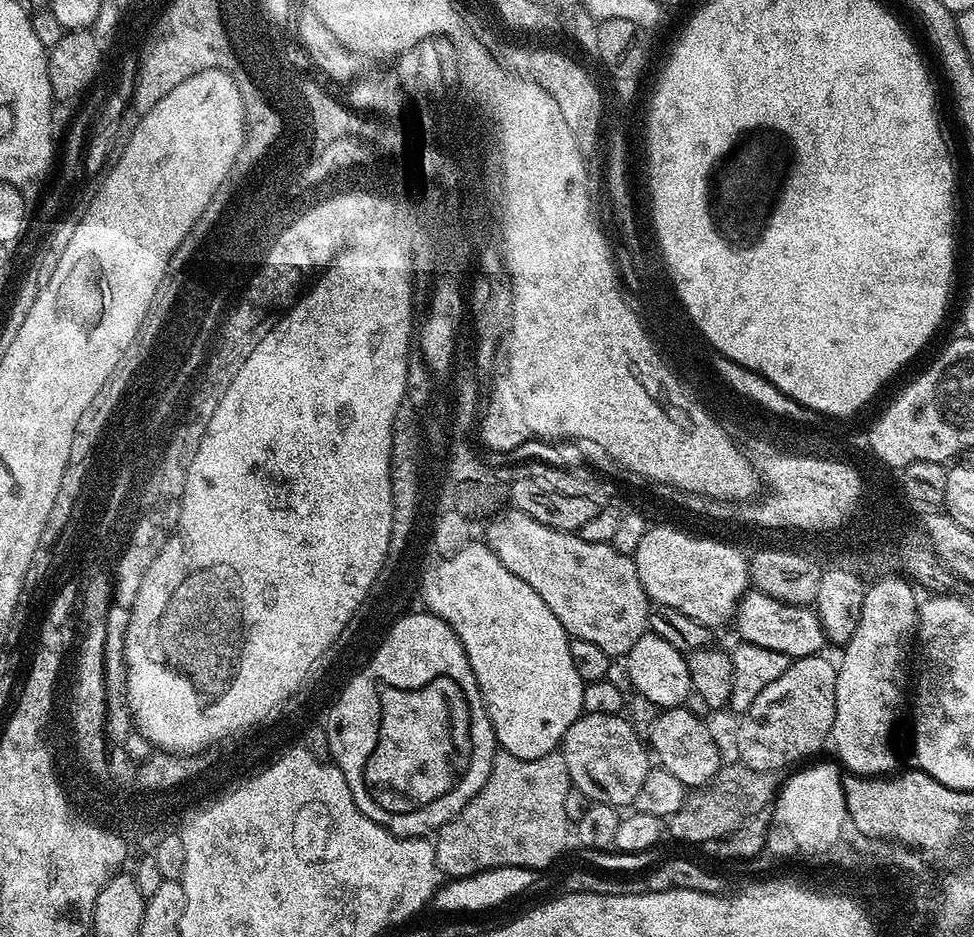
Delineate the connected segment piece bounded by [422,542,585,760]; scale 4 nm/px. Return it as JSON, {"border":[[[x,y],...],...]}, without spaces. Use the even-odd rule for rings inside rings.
{"border":[[[470,542],[462,550],[458,550],[452,556],[445,556],[439,561],[441,564],[433,570],[432,577],[425,584],[422,584],[422,592],[429,603],[427,609],[446,621],[458,634],[458,638],[466,650],[466,658],[474,670],[474,678],[480,687],[488,717],[492,719],[492,729],[496,732],[497,745],[503,751],[514,754],[514,758],[522,758],[523,760],[542,758],[561,747],[566,730],[570,730],[572,723],[584,712],[582,694],[584,693],[585,680],[579,676],[578,670],[575,669],[568,632],[562,626],[562,622],[558,622],[558,618],[554,618],[554,614],[550,614],[550,606],[546,606],[546,602],[542,602],[540,595],[530,586],[526,586],[526,582],[522,582],[522,578],[518,578],[506,566],[502,566],[502,562],[488,548],[487,543],[476,543]]]}

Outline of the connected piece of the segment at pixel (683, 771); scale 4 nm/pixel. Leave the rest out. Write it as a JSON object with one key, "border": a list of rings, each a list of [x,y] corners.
{"border":[[[685,706],[663,709],[654,722],[650,739],[651,751],[655,759],[656,756],[660,759],[657,760],[659,767],[670,770],[670,774],[674,774],[674,778],[678,778],[678,782],[682,782],[685,789],[702,788],[720,773],[722,755],[709,728],[709,721],[705,717],[694,715]]]}

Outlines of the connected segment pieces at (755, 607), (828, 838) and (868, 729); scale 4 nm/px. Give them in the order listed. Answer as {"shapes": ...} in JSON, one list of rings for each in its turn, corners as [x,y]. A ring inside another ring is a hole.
{"shapes":[[[[749,590],[736,607],[735,624],[743,643],[766,646],[766,650],[778,650],[789,658],[814,656],[825,651],[824,627],[812,606],[787,604],[778,598],[770,598],[764,592]]],[[[835,763],[812,764],[801,767],[792,777],[785,779],[776,793],[772,804],[772,821],[769,824],[768,837],[762,851],[751,857],[750,864],[756,874],[768,874],[775,864],[784,864],[787,860],[820,860],[832,847],[841,843],[846,822],[848,800],[844,796],[841,769]]],[[[889,574],[873,579],[865,587],[862,614],[858,618],[858,630],[843,645],[844,657],[838,660],[836,669],[836,717],[832,727],[831,743],[836,743],[839,763],[847,771],[860,776],[886,777],[897,771],[896,748],[892,739],[896,736],[896,727],[900,724],[900,715],[904,712],[904,683],[908,680],[908,647],[913,647],[916,635],[916,614],[918,611],[917,589],[904,576]]]]}

